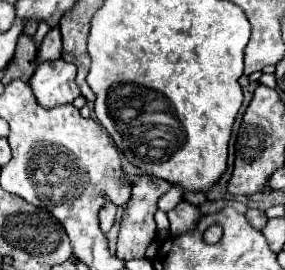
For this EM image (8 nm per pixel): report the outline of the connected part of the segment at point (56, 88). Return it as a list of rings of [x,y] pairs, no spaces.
[[[56,59],[38,63],[28,83],[38,103],[44,109],[52,109],[56,105],[72,103],[76,97],[80,97],[80,89],[74,79],[76,79],[76,67],[64,59]]]

